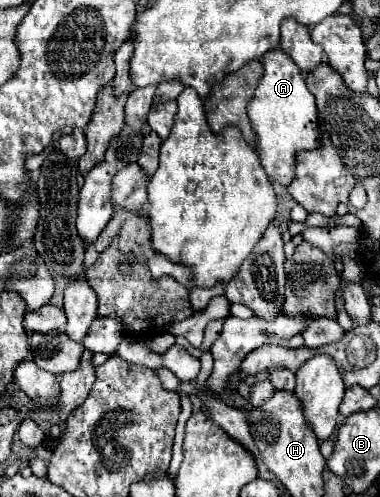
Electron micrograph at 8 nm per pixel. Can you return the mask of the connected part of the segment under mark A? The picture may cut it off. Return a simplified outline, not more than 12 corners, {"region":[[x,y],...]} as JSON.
{"region":[[281,48],[247,104],[267,176],[321,142],[315,98]]}

